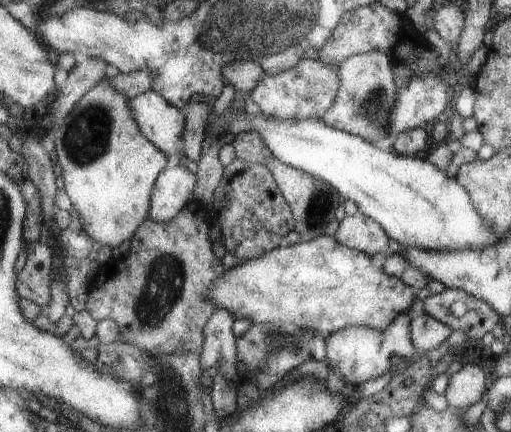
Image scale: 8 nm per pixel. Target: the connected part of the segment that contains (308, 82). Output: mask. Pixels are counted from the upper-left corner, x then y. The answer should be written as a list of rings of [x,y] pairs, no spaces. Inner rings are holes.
[[[304,58],[294,69],[280,75],[265,74],[259,84],[249,93],[266,115],[276,115],[282,119],[318,117],[324,119],[328,109],[336,103],[340,91],[340,69],[338,65],[328,65],[320,60]]]

